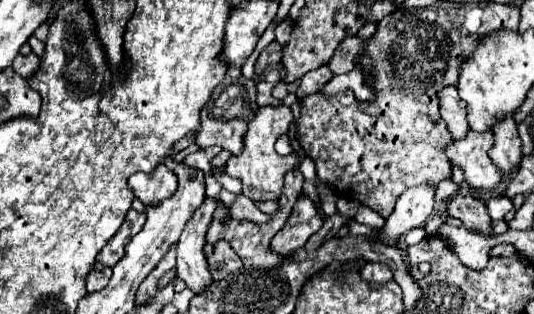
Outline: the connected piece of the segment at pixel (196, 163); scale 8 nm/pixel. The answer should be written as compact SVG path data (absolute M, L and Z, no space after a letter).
M212 146L212 148L198 150L198 152L194 152L194 154L188 154L184 160L186 160L186 164L190 164L192 168L198 168L198 170L202 170L204 174L208 174L208 172L212 170L210 160L212 160L218 152L222 152L222 148L220 148L220 146Z

